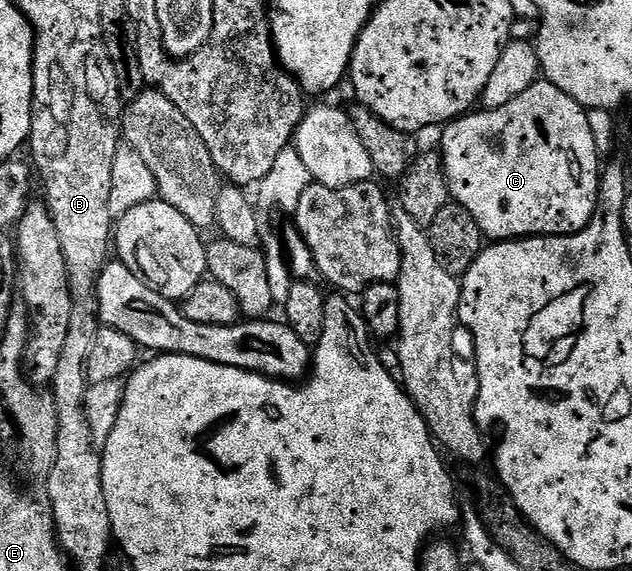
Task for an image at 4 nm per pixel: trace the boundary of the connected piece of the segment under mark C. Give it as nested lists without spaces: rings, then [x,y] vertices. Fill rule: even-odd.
[[[536,80],[517,100],[501,108],[476,109],[442,127],[443,167],[451,198],[477,220],[491,240],[514,240],[540,236],[576,234],[587,229],[599,209],[601,155],[589,128],[587,110],[561,88],[546,80]]]

